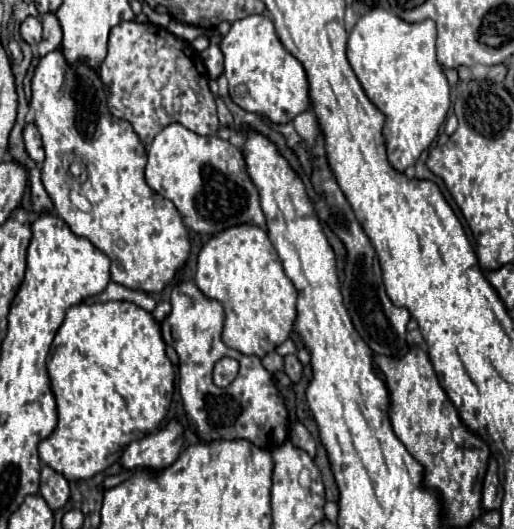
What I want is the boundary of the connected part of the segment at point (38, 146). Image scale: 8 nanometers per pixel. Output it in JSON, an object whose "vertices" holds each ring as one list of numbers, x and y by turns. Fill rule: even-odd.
{"vertices":[[29,123,23,131,23,141,25,141,25,149,29,153,29,157,41,165,45,159,45,151,43,151,43,143,41,143,41,135,37,131,37,127,33,123]]}

